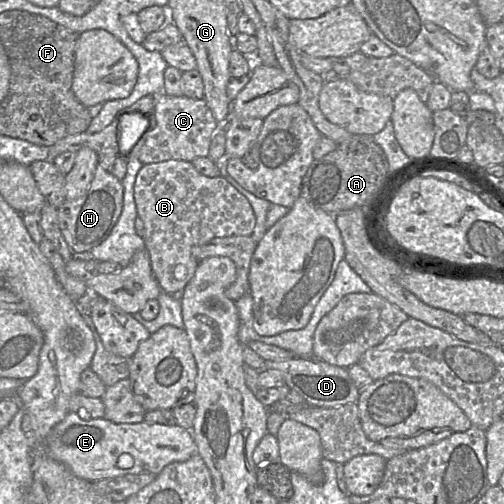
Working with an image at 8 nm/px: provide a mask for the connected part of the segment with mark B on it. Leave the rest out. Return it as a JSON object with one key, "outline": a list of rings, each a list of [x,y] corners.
{"outline":[[[168,160],[158,163],[145,164],[138,171],[134,184],[134,200],[138,217],[144,223],[145,248],[150,255],[150,264],[156,281],[163,292],[173,296],[178,296],[193,277],[198,261],[192,255],[192,248],[196,245],[202,245],[209,242],[213,238],[230,237],[230,236],[250,236],[256,225],[256,217],[253,208],[248,199],[237,191],[224,177],[210,178],[200,174],[189,161],[184,160]]]}

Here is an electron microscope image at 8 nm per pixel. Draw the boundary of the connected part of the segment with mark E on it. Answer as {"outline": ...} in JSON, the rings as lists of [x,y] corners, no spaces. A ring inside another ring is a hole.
{"outline":[[[69,412],[53,427],[44,448],[49,457],[64,464],[77,477],[91,482],[128,474],[151,473],[156,476],[170,463],[187,461],[197,453],[191,430],[178,424],[164,425],[146,421],[114,423],[106,418],[84,420],[76,412]],[[122,454],[133,457],[131,468],[121,469],[117,466]]]}

